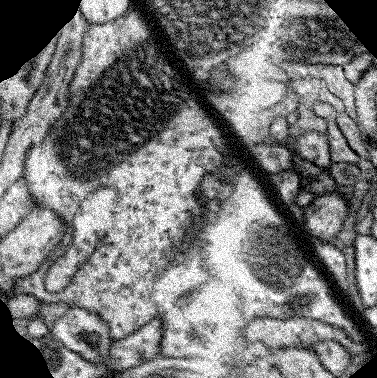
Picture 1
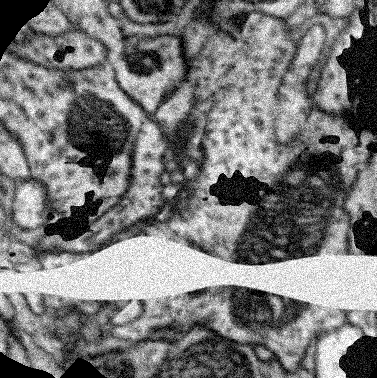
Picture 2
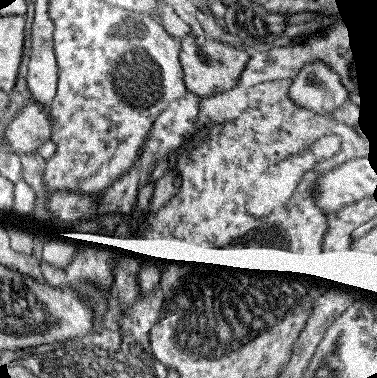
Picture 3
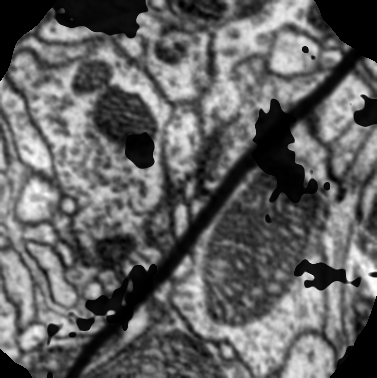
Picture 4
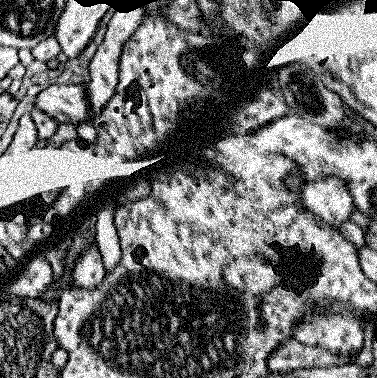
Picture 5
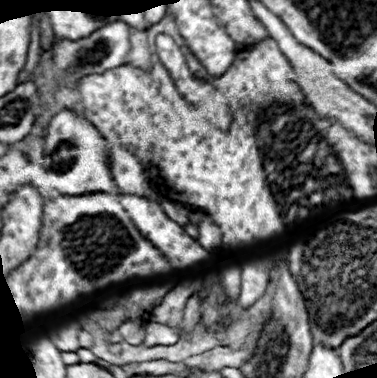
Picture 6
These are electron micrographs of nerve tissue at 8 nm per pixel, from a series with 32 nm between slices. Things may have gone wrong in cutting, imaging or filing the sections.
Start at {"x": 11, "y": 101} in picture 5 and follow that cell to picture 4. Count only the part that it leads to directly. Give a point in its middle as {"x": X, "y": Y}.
{"x": 20, "y": 285}

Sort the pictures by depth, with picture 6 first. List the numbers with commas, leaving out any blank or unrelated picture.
6, 2, 1, 3, 4, 5

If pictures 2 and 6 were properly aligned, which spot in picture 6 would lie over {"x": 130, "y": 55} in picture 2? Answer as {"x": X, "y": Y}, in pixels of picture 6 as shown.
{"x": 48, "y": 164}

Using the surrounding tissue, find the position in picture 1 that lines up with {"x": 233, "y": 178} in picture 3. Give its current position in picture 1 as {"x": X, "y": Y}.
{"x": 137, "y": 215}

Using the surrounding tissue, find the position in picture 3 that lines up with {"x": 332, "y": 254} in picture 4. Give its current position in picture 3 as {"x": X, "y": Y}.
{"x": 324, "y": 317}

